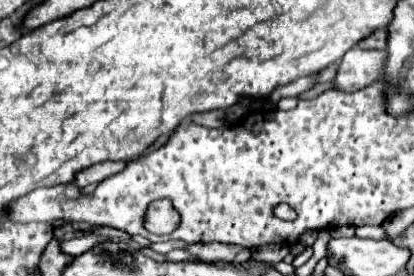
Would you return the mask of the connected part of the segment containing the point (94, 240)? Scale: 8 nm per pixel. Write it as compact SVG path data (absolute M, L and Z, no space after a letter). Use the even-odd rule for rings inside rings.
M87 234L82 238L74 238L71 240L64 240L61 243L61 250L73 256L79 256L83 252L91 249L93 246L103 242L103 237L94 234Z

